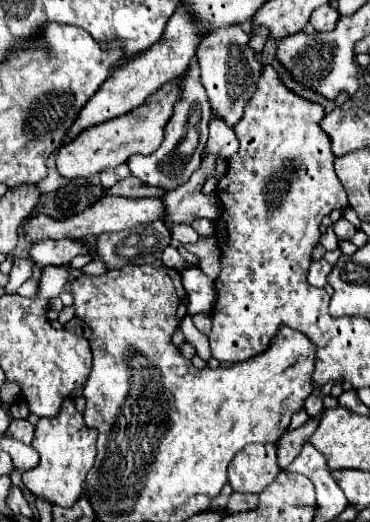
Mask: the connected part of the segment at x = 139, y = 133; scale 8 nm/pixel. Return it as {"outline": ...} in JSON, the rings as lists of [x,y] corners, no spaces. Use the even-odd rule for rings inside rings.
{"outline":[[[175,79],[171,83],[165,83],[157,93],[153,93],[143,105],[133,109],[131,113],[125,113],[121,117],[115,117],[111,121],[105,121],[101,125],[95,125],[93,129],[87,129],[71,143],[63,145],[57,151],[57,169],[63,177],[75,179],[75,177],[93,177],[101,173],[107,167],[117,167],[125,163],[131,155],[151,155],[159,149],[163,141],[163,129],[173,115],[173,105],[181,99],[181,79]]]}

